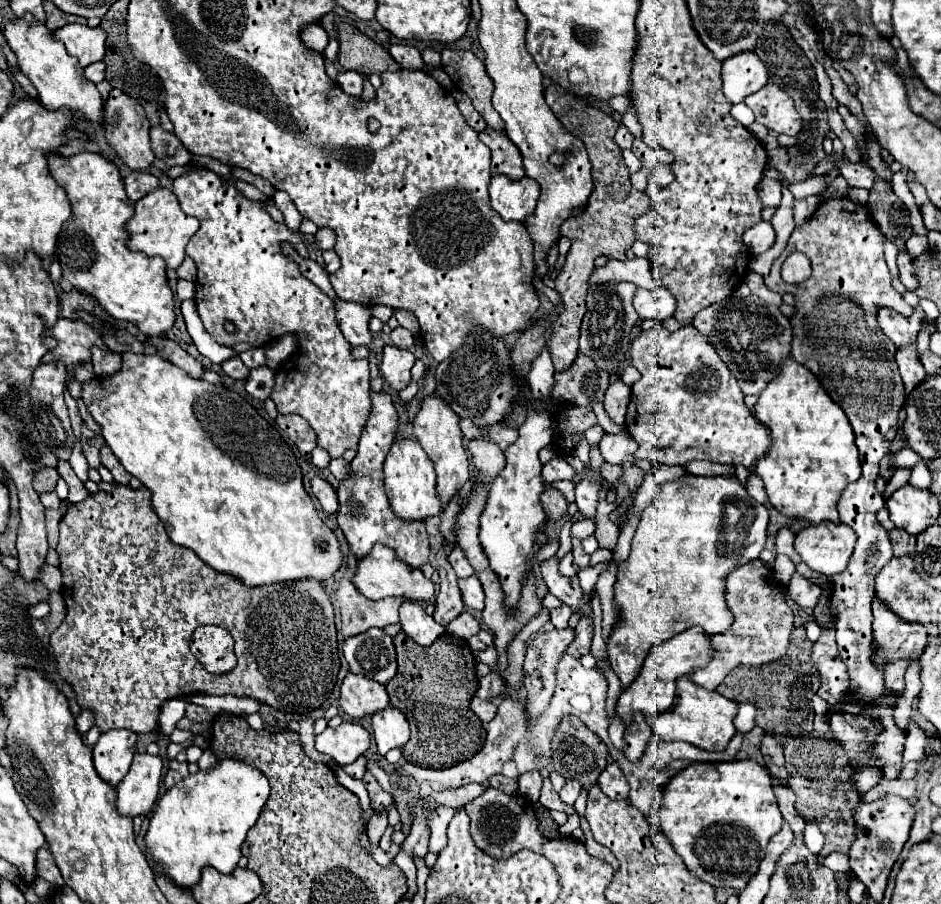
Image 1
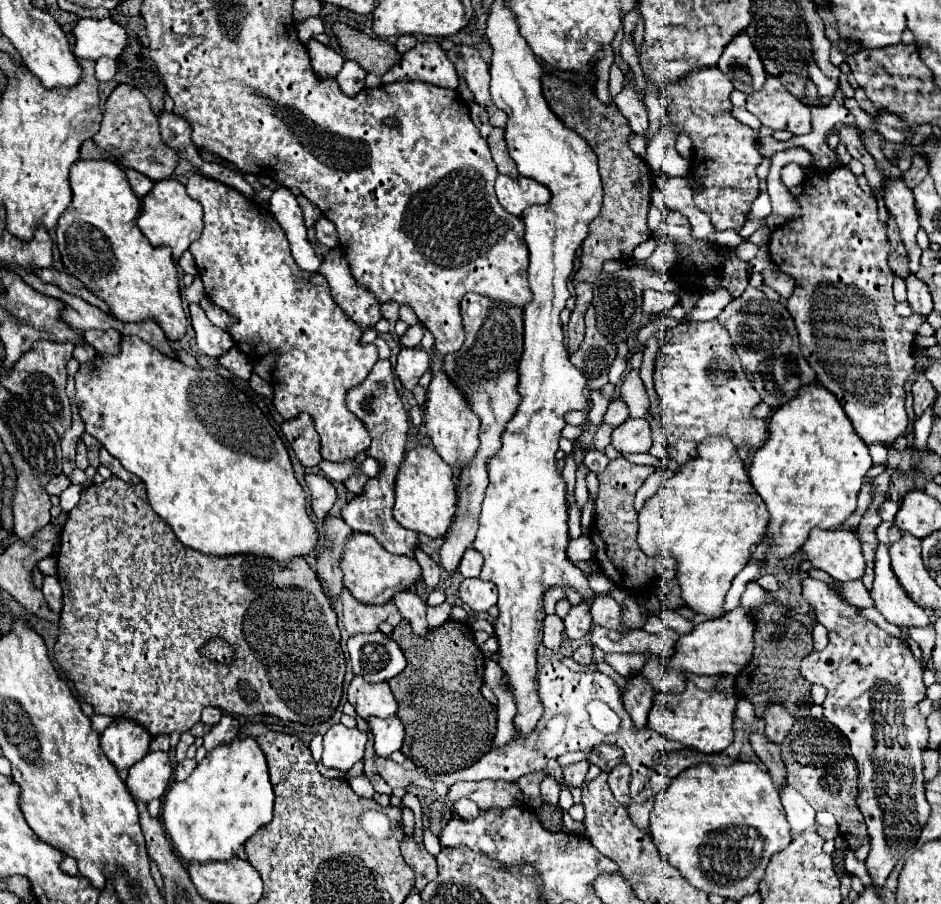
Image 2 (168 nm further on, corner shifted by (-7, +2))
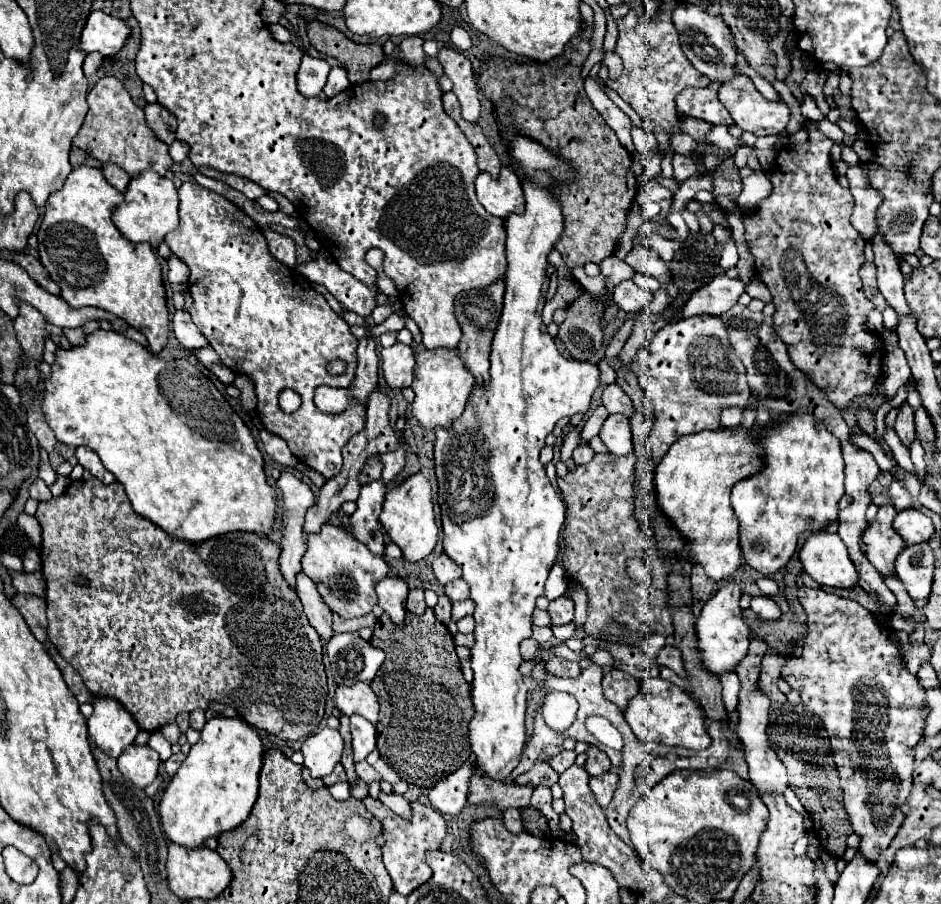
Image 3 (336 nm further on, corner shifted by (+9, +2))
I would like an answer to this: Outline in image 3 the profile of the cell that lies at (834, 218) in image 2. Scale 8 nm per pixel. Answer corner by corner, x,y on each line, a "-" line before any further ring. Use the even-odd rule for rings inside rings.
810,126
806,144
782,148
774,162
774,190
756,206
756,210
744,216
744,226
756,274
768,286
776,306
776,334
788,346
788,354
796,368
808,374
808,378
828,394
840,414
844,414
850,412
854,402
862,402
872,396
872,390
882,378
882,360
886,350
882,340
866,326
866,318
876,310
876,306
864,296
862,280
858,276
858,270
864,264
864,238
850,224
854,198
850,190
844,190
838,184
836,174
832,172
832,144
834,142
830,138

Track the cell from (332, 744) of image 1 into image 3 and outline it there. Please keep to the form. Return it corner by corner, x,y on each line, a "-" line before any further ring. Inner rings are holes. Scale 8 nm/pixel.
324,726
320,732
308,736
300,748
304,754
304,766
314,778
328,776
340,762
344,750
344,740
338,730

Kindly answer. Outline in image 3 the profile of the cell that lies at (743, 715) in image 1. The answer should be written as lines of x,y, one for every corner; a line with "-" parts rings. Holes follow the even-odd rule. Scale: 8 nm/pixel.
724,674
724,678
720,678
722,684
722,700
728,712
734,712
738,706
738,694
740,694
740,680
736,674

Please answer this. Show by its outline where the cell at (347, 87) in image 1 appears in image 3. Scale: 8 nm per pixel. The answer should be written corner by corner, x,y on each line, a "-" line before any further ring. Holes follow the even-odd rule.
334,66
330,70
330,76
328,76
328,82
324,86
324,94
326,98
334,98
336,94
340,94
342,90
346,90
350,86
350,80
348,80
348,72
342,68
342,66

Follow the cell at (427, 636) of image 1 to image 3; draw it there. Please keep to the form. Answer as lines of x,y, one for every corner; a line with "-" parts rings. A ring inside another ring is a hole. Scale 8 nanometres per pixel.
384,578
376,584
376,594
380,600
380,608
392,618
396,626
404,624
406,616
406,598
408,598
408,586
400,578

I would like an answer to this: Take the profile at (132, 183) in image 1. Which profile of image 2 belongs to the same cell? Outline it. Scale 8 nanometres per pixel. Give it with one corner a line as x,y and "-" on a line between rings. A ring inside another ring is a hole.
126,170
126,178
128,178
130,188
134,190
134,194
136,194
138,198
146,196
146,194
150,192
150,188
154,186
154,182
152,182
148,176
144,176
144,174
136,172
136,170

